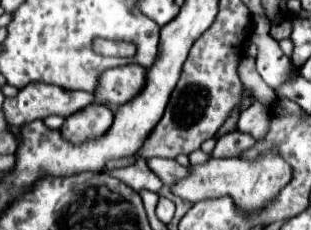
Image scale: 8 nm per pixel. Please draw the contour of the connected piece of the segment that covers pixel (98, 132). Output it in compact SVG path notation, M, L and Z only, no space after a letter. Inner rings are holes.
M89 105L79 113L73 113L65 119L61 133L67 141L83 143L93 137L101 137L113 123L113 111L107 105Z

